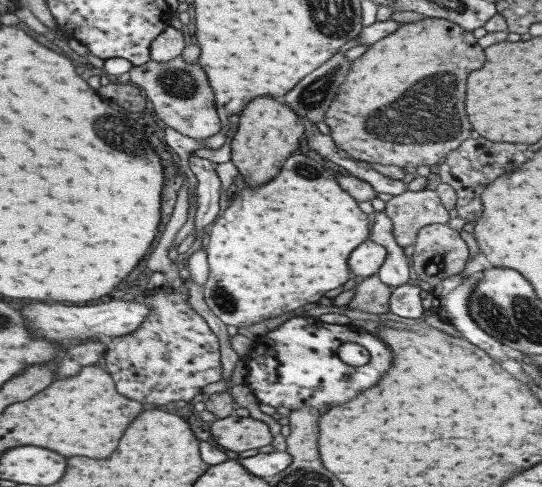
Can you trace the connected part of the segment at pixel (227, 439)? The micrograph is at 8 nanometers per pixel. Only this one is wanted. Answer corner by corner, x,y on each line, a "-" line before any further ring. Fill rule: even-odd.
228,416
215,419
210,425
210,433
218,445
228,451
248,451
270,445
272,435
266,423
256,421
250,417

